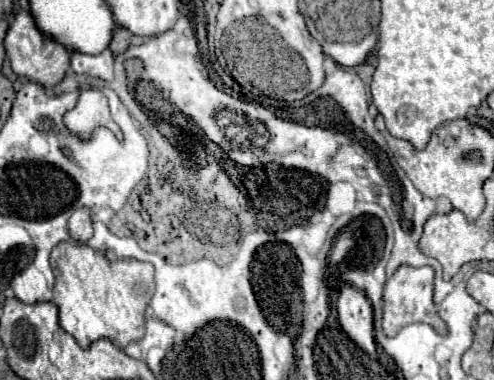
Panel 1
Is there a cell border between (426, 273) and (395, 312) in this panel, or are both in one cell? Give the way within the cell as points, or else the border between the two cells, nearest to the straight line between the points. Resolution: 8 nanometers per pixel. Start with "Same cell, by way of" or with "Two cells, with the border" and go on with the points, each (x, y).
Same cell, by way of (397, 299)

